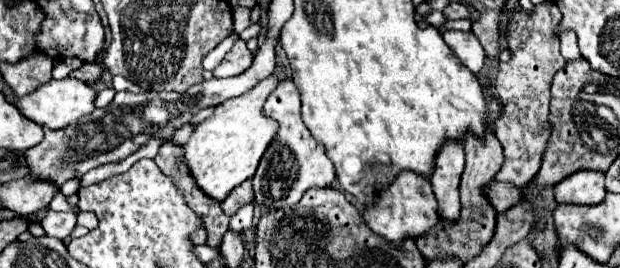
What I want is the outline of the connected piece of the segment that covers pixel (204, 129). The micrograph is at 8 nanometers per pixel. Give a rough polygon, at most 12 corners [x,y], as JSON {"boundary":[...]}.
{"boundary":[[281,76],[225,100],[185,144],[197,186],[223,200],[253,178],[279,122]]}

